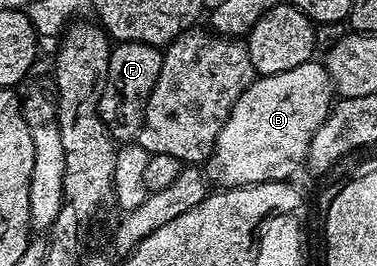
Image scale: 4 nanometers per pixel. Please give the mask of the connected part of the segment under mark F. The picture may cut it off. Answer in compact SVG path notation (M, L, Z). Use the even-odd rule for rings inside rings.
M120 42L112 49L109 56L109 76L99 101L99 115L106 122L107 131L116 143L127 144L138 139L139 129L143 126L143 113L153 92L153 84L157 84L157 76L161 76L162 63L163 50L158 46Z

